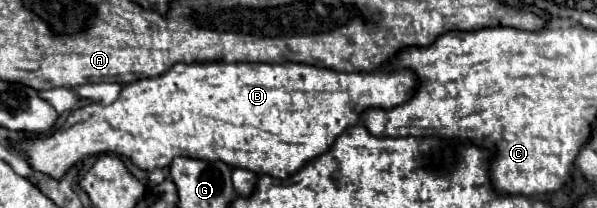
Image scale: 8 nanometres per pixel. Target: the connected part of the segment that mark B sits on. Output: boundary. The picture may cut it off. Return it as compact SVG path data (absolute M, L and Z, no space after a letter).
M212 62L208 64L174 64L166 74L162 76L156 76L156 78L144 78L144 80L136 80L132 84L126 84L120 92L120 98L110 104L110 106L104 106L104 104L88 104L84 108L78 108L74 110L64 126L50 134L50 136L38 136L34 140L24 140L20 144L16 144L16 150L20 154L24 154L30 162L30 166L38 172L44 172L52 178L60 178L70 166L74 166L76 162L84 160L88 154L90 156L96 156L96 154L104 154L104 152L110 152L110 154L118 154L118 156L126 156L130 158L136 166L144 168L144 170L154 170L154 168L166 168L172 164L174 158L178 156L186 156L186 158L196 158L196 160L204 160L204 162L214 162L214 160L220 160L232 168L244 168L244 170L250 170L250 172L256 172L258 176L272 176L272 178L286 178L290 174L294 174L296 170L302 168L304 162L310 162L314 160L316 156L320 154L326 154L330 148L332 148L332 142L350 126L358 124L360 122L360 116L364 110L370 110L370 108L384 108L384 110L390 110L394 106L400 106L404 102L408 102L408 98L412 96L412 92L416 92L420 80L416 78L416 74L412 70L382 70L382 72L336 72L336 70L330 70L330 68L316 68L316 66L308 66L308 64L300 64L297 62L284 63L284 64L270 64L270 63L254 63L254 62Z

